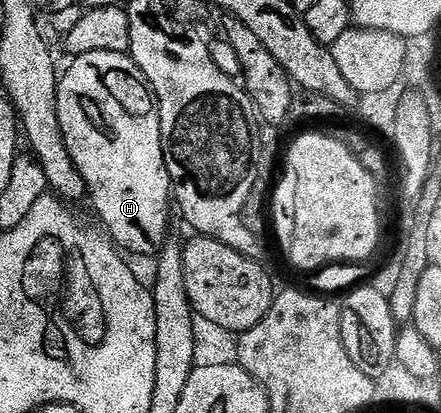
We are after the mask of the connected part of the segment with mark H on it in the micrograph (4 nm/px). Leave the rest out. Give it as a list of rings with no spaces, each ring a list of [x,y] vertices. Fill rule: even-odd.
[[[83,53],[72,60],[73,64],[69,68],[64,68],[57,85],[57,112],[59,113],[59,125],[63,129],[63,141],[67,145],[67,153],[71,153],[71,161],[75,161],[75,169],[85,182],[88,202],[93,202],[93,207],[97,210],[99,218],[105,222],[104,230],[108,238],[122,252],[130,251],[133,255],[150,255],[156,256],[165,244],[165,240],[170,238],[169,231],[169,207],[171,211],[171,184],[169,174],[165,168],[165,158],[163,157],[163,145],[161,144],[161,122],[157,105],[153,97],[153,92],[149,89],[149,84],[145,81],[145,75],[137,68],[135,61],[126,53]]]

